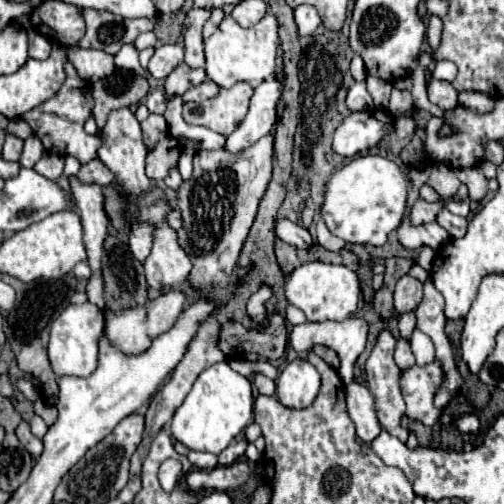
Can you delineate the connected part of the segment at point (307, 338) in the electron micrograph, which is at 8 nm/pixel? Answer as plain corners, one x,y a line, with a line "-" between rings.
360,317
344,321
305,322
296,325
288,339
298,339
298,349
308,351
314,345
326,345
340,357
340,377
348,385
354,377
354,363
366,347
368,323

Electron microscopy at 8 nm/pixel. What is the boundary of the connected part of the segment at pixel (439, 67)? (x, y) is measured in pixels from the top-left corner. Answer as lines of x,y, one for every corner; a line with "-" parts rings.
436,63
434,77
444,79
444,81
452,81
456,77
456,65
454,63

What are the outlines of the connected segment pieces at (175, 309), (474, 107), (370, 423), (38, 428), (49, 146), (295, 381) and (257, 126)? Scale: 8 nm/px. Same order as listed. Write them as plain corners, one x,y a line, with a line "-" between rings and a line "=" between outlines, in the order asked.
166,289
158,299
148,301
142,307
124,309
120,313
106,311
106,337
110,339
110,345
118,347
118,351
122,351
124,355
140,355
142,351
146,351
146,347
150,347
150,343
158,335
174,327
182,311
184,311
184,295
176,289
=
462,91
458,95
458,103
466,109
470,109
476,113
482,114
494,109
494,99
484,95
484,93
476,93
476,91
=
350,383
346,387
346,405
348,405
348,415
356,425
356,435
364,443
372,443
380,435
382,427
376,419
374,401
368,387
360,383
=
34,415
34,417
30,419
30,429
32,429
32,433
34,433
38,439
42,439
42,437
46,435
46,431
48,431
48,425
44,423
44,419
42,419
40,415
=
66,63
66,81
60,87
60,91
52,99
44,101
42,105
38,105
32,111
28,111
26,115
22,115
22,119
32,127
34,135
44,143
44,149
48,153
56,153
62,157
72,155
82,165
96,159
98,147
102,145
98,135
88,135
84,131
84,121
92,115
92,97
90,97
90,91
86,85
90,85
90,83
82,81
76,75
72,63
=
306,359
290,361
276,379
276,393
282,405
292,409
308,407
320,389
320,375
=
264,81
254,89
254,97
250,101
250,111
244,121
228,135
226,151
236,155
238,151
254,145
258,139
268,135
276,123
276,103
282,95
280,81

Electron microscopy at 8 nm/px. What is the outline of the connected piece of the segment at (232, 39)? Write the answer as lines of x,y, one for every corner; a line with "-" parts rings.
268,13
260,23
248,29
238,27
238,23
232,17
224,17
218,29
204,43
206,75
220,87
232,87
238,81
262,83
264,79
274,75
274,61
276,61
278,45
280,45
278,21
272,13

